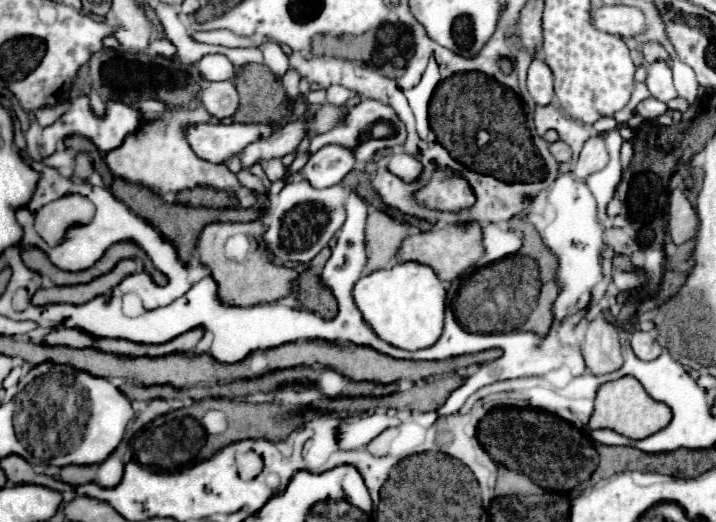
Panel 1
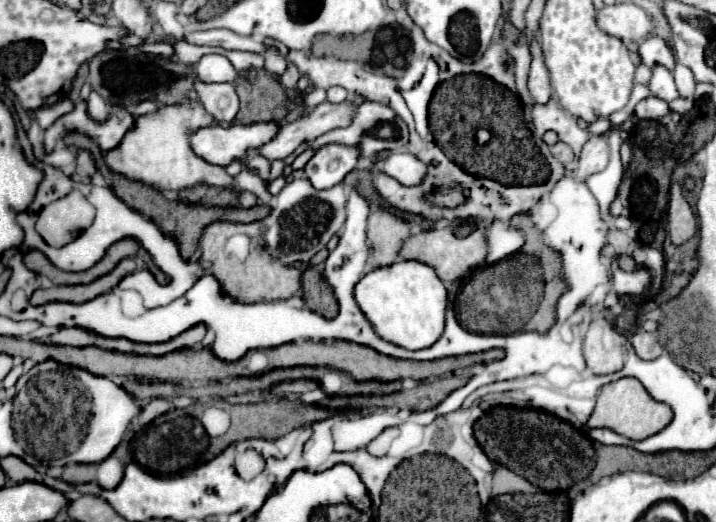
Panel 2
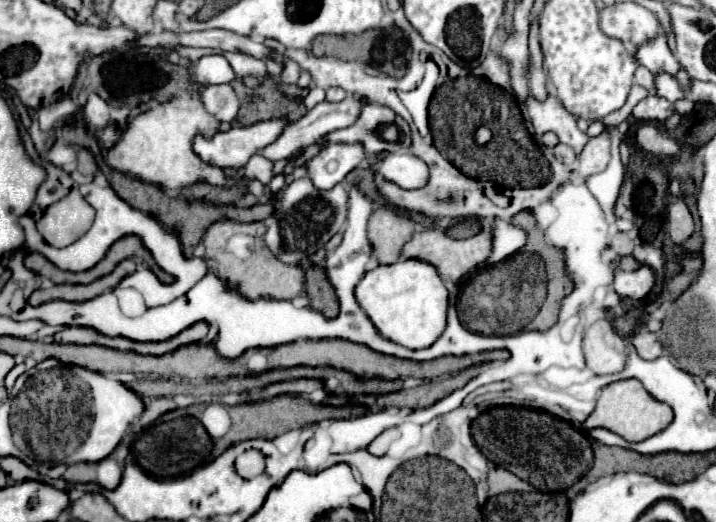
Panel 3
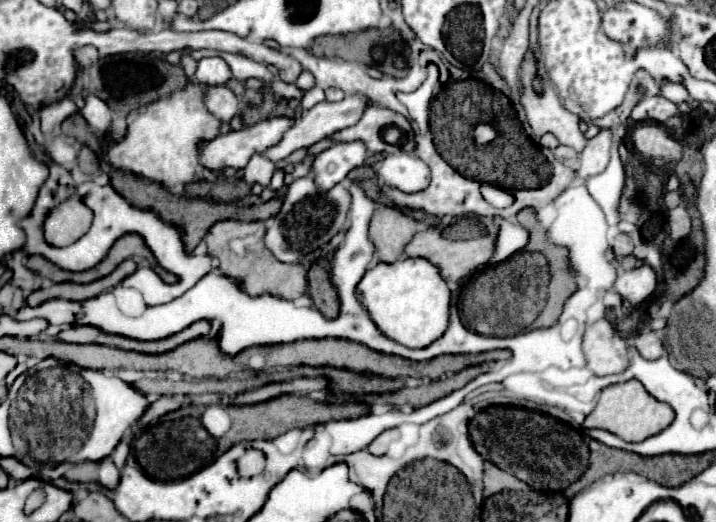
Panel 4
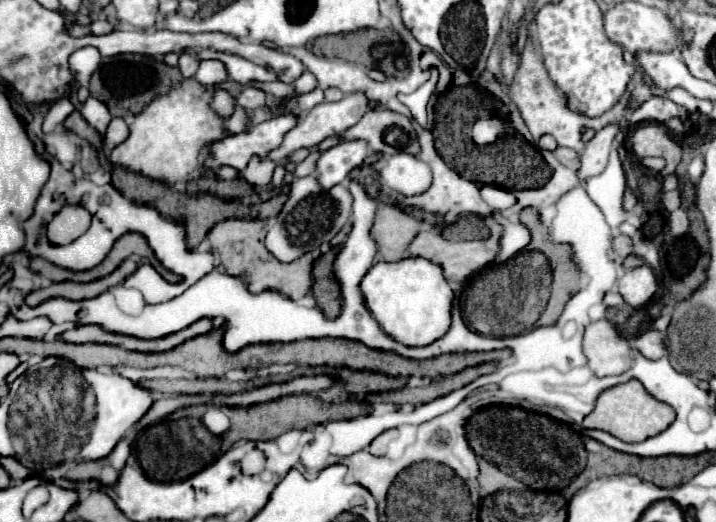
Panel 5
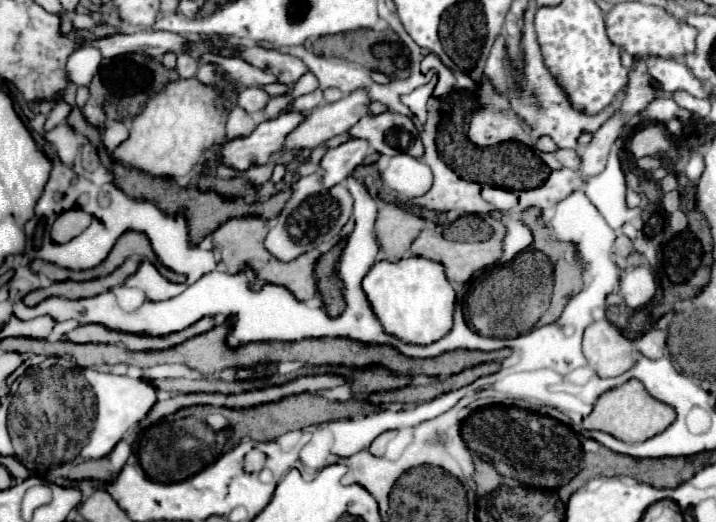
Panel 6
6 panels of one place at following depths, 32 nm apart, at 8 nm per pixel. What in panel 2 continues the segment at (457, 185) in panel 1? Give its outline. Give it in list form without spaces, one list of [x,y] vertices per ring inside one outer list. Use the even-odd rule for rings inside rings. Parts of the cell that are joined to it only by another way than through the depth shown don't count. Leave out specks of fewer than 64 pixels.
[[[452,188],[452,190],[446,190],[446,192],[434,190],[432,200],[438,206],[456,206],[456,204],[460,204],[460,200],[464,200],[464,194],[460,192],[460,188]]]

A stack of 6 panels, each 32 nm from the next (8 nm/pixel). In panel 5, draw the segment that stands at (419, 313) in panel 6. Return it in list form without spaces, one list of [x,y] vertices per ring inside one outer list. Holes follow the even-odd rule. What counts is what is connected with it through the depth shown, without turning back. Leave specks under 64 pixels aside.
[[[404,258],[400,262],[378,262],[368,270],[360,288],[380,328],[406,346],[428,346],[442,338],[452,324],[454,292],[442,268],[430,260]]]

